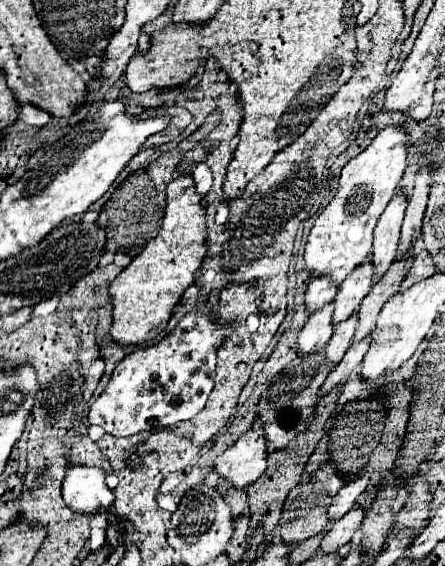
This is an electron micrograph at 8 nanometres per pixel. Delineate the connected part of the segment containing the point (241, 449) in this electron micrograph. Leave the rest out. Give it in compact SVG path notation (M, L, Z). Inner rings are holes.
M253 427L239 437L239 441L217 457L215 471L243 489L257 481L267 467L267 439L263 427Z

